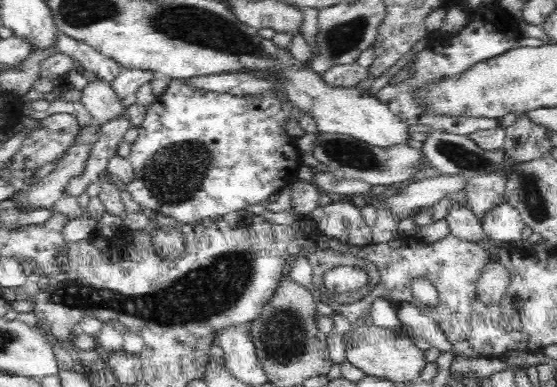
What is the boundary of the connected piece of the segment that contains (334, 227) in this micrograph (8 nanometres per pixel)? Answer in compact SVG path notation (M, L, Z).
M335 202L325 207L316 207L304 215L313 219L321 235L335 237L343 243L365 247L373 244L371 228L365 225L359 208L345 202Z

